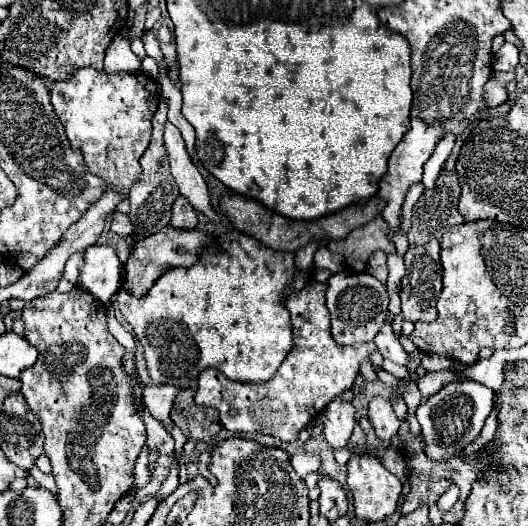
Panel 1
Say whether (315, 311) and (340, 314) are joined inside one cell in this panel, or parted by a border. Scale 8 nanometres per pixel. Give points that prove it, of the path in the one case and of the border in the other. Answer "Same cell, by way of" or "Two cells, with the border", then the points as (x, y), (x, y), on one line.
Two cells, with the border (326, 283), (328, 284), (326, 294), (327, 309), (330, 313), (331, 335), (333, 336), (333, 339), (339, 345), (344, 346), (351, 346), (374, 341)

